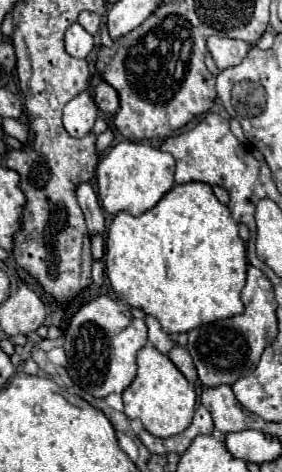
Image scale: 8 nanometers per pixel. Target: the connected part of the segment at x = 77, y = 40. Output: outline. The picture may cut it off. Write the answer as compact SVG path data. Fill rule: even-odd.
M78 23L70 25L66 29L66 35L64 35L64 47L66 47L66 53L72 55L72 57L86 57L92 47L94 47L94 39L90 33L86 33L86 29L82 29Z

